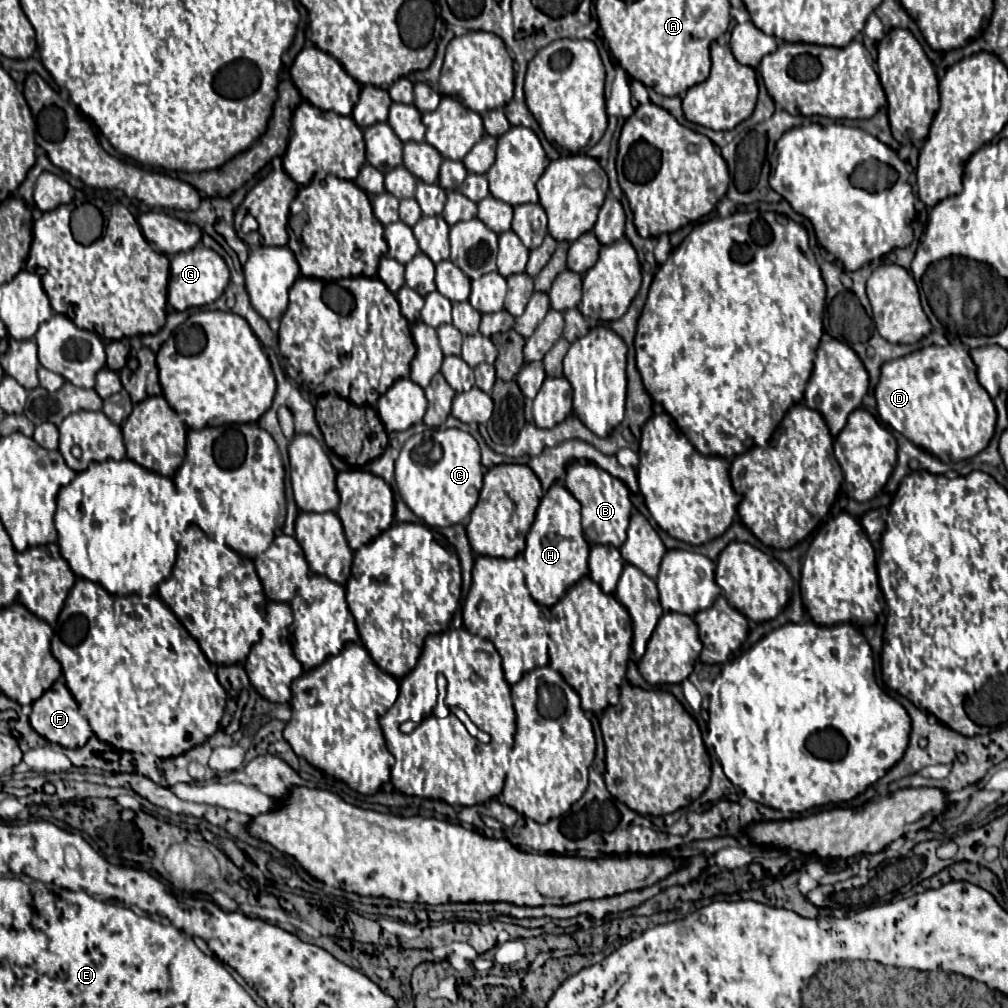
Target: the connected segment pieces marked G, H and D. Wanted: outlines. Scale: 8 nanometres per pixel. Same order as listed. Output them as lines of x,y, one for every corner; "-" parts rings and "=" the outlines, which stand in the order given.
192,248
188,252
178,252
170,260
170,286
168,286
168,304
176,310
188,310
188,308
200,308
216,298
222,296
226,284
230,280
230,270
224,262
224,258
214,252
212,248
=
552,484
542,498
536,520
526,536
526,550
517,555
526,560
522,574
526,576
530,596
544,606
556,604
580,576
588,574
588,550
590,544
580,526
580,502
562,484
=
960,341
949,343
944,348
928,346
908,356
886,362
880,370
880,382
874,390
874,396
876,410
884,424
904,434
918,448
924,448
930,454
938,456
942,462
960,462
976,456
988,446
996,428
997,412
994,402
988,396
988,392
980,386
976,378
976,366
967,348

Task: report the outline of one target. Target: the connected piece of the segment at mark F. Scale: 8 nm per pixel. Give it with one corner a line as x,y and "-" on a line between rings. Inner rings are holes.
60,676
54,686
44,692
34,704
32,704
32,714
30,714
30,724
32,728
46,740
56,742
64,748
80,748
88,742
88,738
92,736
92,730
86,722
86,718
82,716
76,700
72,700
72,694
68,692
68,686
64,684
64,678

